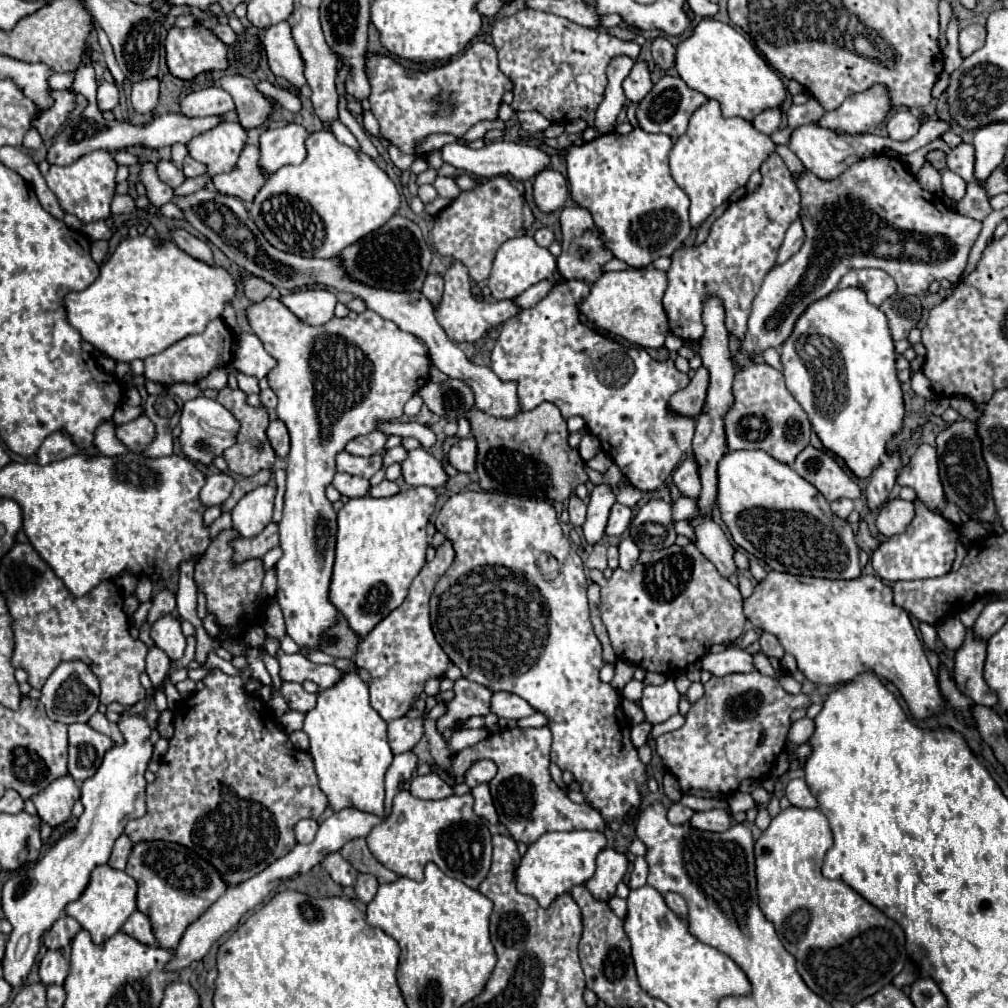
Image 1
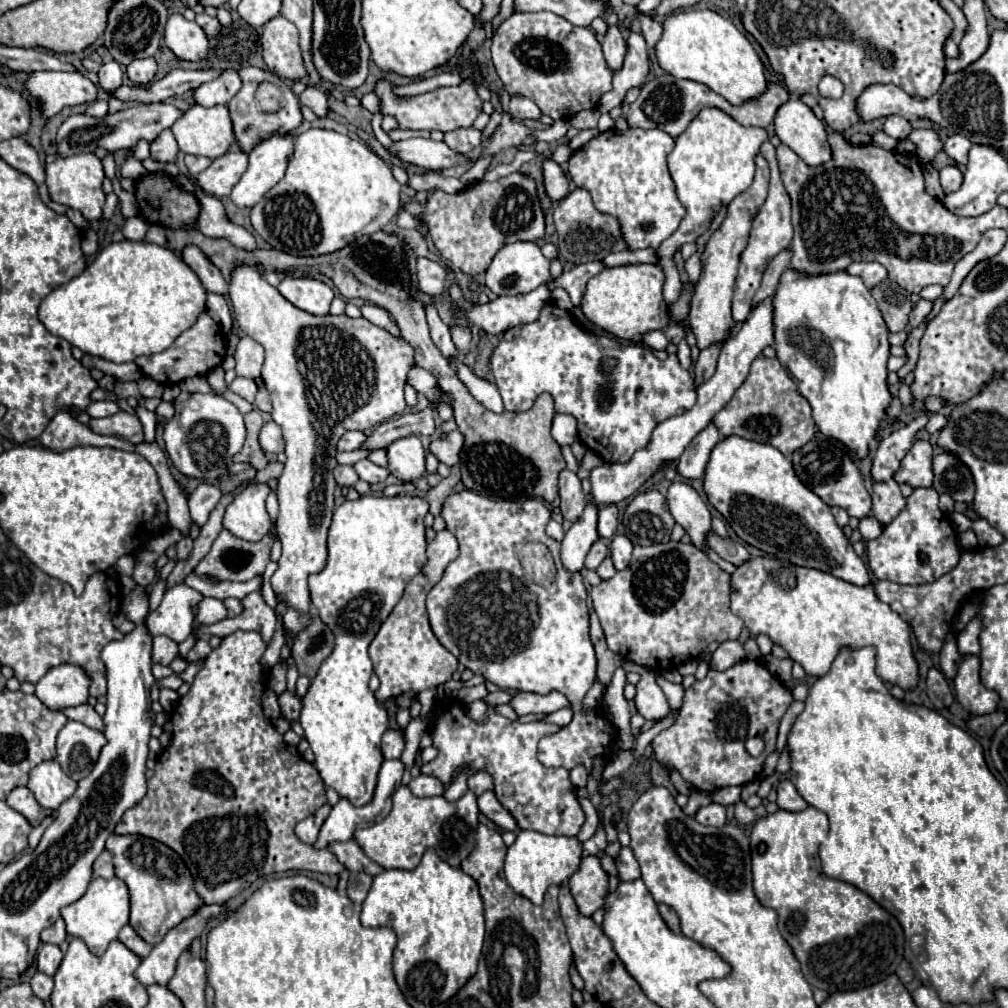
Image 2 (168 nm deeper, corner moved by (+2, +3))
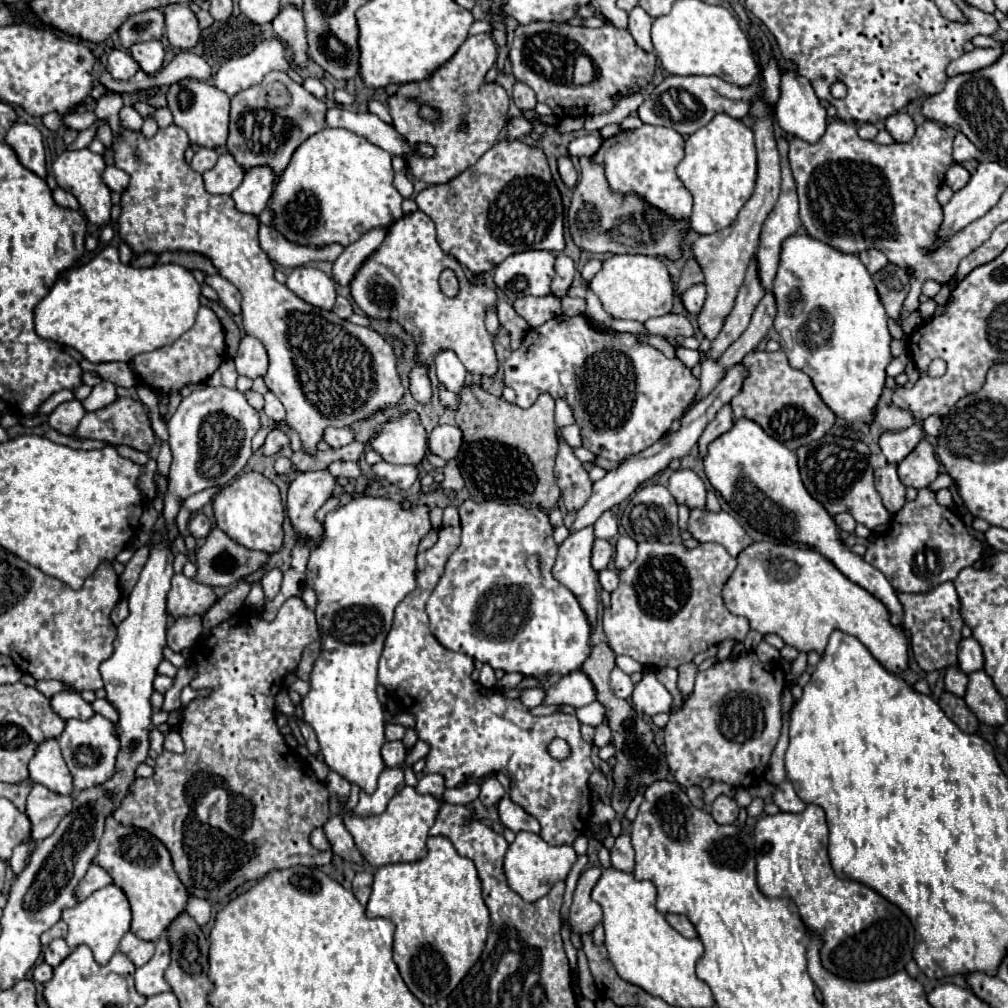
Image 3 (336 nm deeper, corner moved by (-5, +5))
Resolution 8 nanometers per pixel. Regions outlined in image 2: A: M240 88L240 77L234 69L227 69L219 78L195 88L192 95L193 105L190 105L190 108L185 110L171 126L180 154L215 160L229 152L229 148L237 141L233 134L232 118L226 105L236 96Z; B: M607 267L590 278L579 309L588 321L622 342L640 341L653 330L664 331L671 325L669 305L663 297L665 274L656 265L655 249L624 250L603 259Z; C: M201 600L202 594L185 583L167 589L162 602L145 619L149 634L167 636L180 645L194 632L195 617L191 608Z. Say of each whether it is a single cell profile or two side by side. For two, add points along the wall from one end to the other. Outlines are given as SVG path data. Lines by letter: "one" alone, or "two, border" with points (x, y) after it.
A: two, border (193, 103), (203, 106), (225, 105)
B: two, border (655, 263), (639, 262), (607, 267)
C: one

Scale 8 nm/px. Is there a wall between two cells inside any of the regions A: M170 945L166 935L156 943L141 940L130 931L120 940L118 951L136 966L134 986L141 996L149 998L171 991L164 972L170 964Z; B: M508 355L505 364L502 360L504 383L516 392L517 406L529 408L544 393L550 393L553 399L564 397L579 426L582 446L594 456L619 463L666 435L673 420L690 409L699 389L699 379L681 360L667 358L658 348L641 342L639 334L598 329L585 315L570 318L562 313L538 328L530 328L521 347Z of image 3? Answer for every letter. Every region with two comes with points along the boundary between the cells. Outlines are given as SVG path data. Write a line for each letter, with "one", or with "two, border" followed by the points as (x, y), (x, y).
A: two, border (156, 943), (150, 958), (136, 968)
B: one

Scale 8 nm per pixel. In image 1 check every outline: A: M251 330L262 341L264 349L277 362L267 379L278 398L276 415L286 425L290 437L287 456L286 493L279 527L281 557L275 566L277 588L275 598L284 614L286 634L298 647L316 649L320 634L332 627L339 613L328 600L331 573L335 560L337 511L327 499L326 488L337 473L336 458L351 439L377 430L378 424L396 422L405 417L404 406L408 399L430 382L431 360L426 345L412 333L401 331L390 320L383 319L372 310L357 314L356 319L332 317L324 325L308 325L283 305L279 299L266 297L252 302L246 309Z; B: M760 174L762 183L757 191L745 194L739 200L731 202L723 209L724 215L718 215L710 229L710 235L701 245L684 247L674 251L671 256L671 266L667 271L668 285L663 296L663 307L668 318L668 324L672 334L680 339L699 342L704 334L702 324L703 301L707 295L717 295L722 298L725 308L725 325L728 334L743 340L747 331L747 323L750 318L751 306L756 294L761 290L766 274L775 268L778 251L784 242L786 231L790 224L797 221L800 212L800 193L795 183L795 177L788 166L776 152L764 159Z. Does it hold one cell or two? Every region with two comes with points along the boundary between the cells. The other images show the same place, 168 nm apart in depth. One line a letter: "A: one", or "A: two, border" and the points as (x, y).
A: one
B: one

